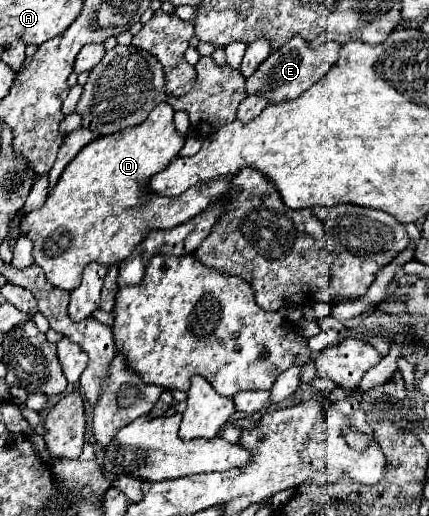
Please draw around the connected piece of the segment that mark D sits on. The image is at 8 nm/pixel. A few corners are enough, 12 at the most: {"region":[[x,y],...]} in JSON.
{"region":[[161,102],[89,142],[25,216],[35,264],[71,292],[149,230],[225,196],[149,190],[185,144]]}

